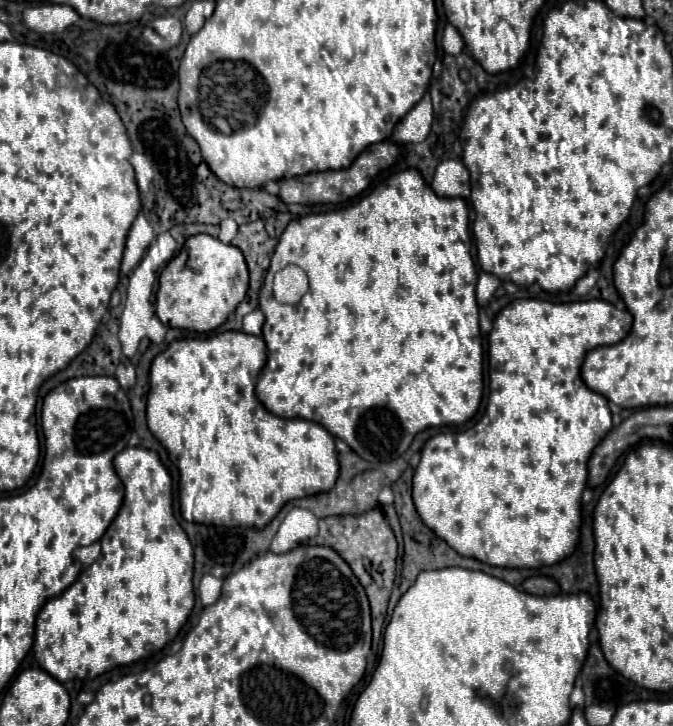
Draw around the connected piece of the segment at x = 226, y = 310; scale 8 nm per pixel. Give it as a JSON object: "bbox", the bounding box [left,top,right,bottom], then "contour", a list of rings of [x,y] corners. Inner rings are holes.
{"bbox":[156,234,248,332],"contour":[[[196,234],[186,240],[184,250],[168,262],[158,278],[156,292],[156,316],[164,326],[212,332],[222,326],[248,292],[248,268],[242,252],[232,244],[222,244],[208,234]],[[192,258],[192,268],[188,266]]]}

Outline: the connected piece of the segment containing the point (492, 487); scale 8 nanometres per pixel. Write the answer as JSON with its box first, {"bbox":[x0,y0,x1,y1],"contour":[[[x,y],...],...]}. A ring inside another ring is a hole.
{"bbox":[412,300,634,568],"contour":[[[516,300],[496,316],[494,328],[488,336],[490,400],[484,416],[464,432],[446,432],[446,434],[432,436],[424,444],[420,464],[414,472],[412,498],[414,498],[416,510],[424,520],[424,524],[432,528],[438,538],[446,540],[446,544],[450,544],[450,548],[454,548],[462,556],[470,556],[490,566],[502,566],[502,568],[534,568],[538,564],[550,566],[572,554],[574,544],[580,538],[580,524],[582,524],[580,504],[582,504],[582,492],[588,480],[588,458],[592,456],[592,450],[598,446],[598,442],[612,430],[612,414],[608,408],[608,400],[602,394],[586,388],[584,380],[580,378],[580,366],[590,350],[598,346],[618,344],[620,340],[624,340],[632,328],[632,322],[634,318],[630,312],[622,312],[604,300],[586,300],[586,302],[572,302],[572,304],[552,304],[544,300]]]}

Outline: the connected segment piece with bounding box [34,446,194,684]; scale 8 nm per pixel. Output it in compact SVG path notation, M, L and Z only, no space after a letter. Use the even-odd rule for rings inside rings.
M140 446L124 448L114 458L114 468L124 484L124 504L100 540L100 556L82 570L70 588L48 600L36 618L36 662L62 684L74 678L94 680L116 666L128 666L150 658L178 636L194 608L194 552L186 532L172 514L172 478L168 470L162 466L156 452Z

